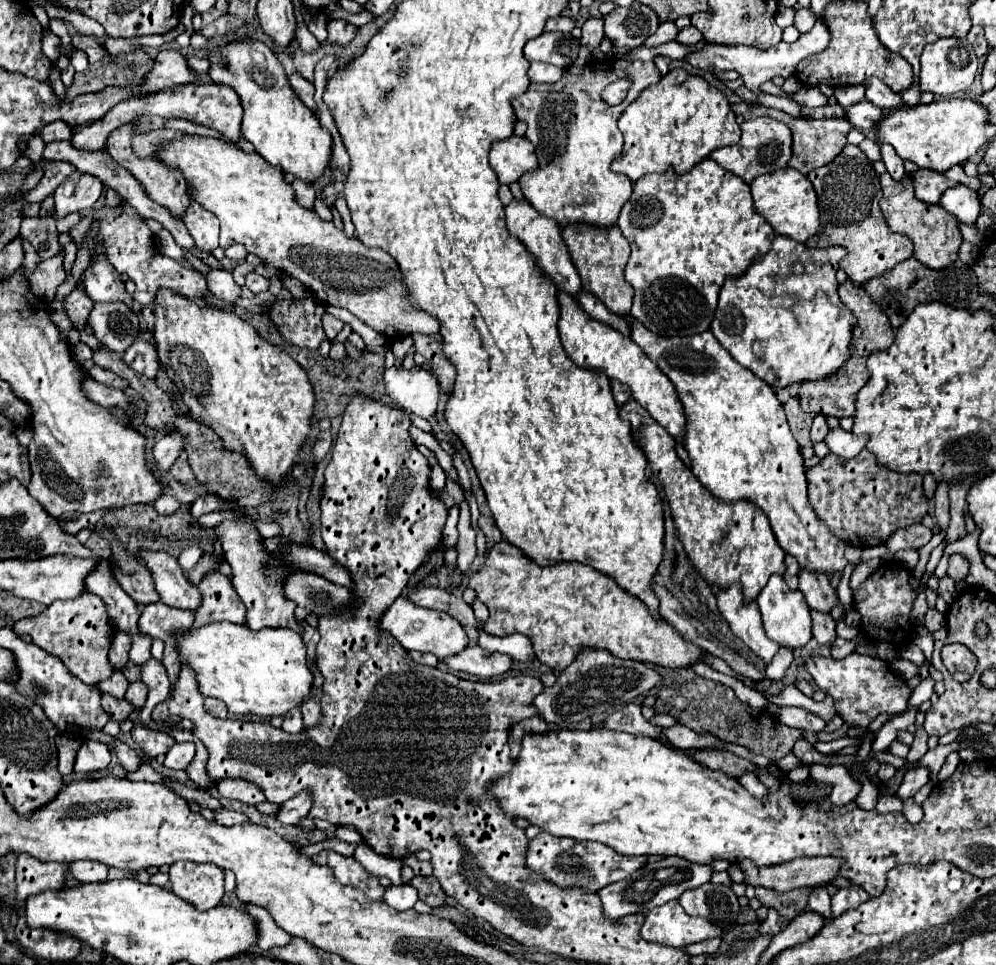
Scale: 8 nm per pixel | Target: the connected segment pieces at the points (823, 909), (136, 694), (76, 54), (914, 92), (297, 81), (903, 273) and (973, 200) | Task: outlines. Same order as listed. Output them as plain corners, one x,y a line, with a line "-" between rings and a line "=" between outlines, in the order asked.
813,888
809,894
809,912
821,914
825,920
831,920
831,900
827,894
827,888
=
140,680
129,684
125,697
133,706
144,706
147,693
147,686
=
73,48
71,58
73,58
70,59
71,64
74,66
76,72
82,72
88,68
89,61
85,52
=
915,84
901,92
901,98
903,98
903,102
905,102
907,106
915,106
915,104
919,104
919,96
921,96
921,88
915,86
=
299,72
291,74
291,76
289,76
289,82
291,82
291,88
295,90
295,94
301,98
301,102
303,102
307,108
311,108
313,112
317,112
317,104
315,104
315,100
313,100
313,94
315,94
313,82
305,80
=
907,258
905,262
899,262
887,274
871,278
865,284
865,290
885,310
885,314
889,316
893,328
899,328
907,320
907,316
913,312
917,302
923,304
923,302
933,302
935,300
935,302
941,302
941,304
947,304
951,308
961,310
961,308
969,308
969,304
975,302
977,296
979,296
977,278
975,278
971,266
967,266
961,260
953,262
949,268
931,270
931,268
923,266
919,260
=
963,184
947,188
945,194
941,196
939,204
963,224
975,224
975,220
979,216
977,192
967,188
967,186
963,186

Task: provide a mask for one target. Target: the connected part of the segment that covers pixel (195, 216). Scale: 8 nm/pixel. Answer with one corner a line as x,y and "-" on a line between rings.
193,198
182,220
199,249
212,252
219,246
220,223
217,216
205,210

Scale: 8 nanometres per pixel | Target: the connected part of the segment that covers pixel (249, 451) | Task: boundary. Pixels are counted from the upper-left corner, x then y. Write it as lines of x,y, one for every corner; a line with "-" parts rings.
159,290
153,314
153,338
159,352
159,362
179,388
191,416
197,422
213,428
221,436
227,450
247,454
255,474
269,478
277,486
281,478
291,474
291,468
299,458
301,444
311,430
315,396
305,370
279,346
263,340
249,322
213,304
197,304
185,296
173,294
173,290

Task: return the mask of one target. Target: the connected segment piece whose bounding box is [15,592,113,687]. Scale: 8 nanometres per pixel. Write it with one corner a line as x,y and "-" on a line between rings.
85,592
75,600
53,602
43,614
19,620
15,624
15,632
29,634
37,646
41,646
47,654
61,658
61,662
87,685
97,687
100,680
111,676
107,652
113,638
113,626
109,624
103,600
91,592

